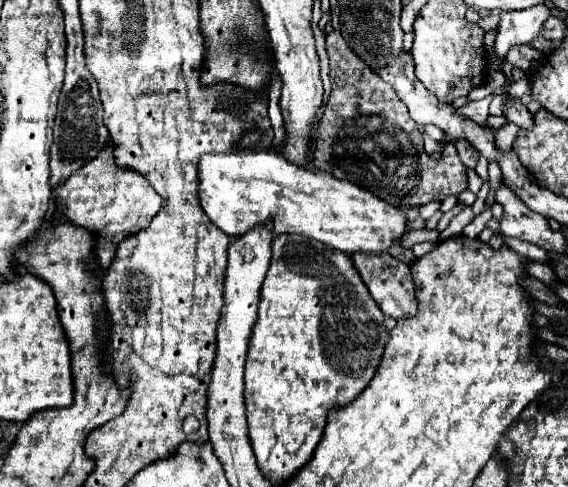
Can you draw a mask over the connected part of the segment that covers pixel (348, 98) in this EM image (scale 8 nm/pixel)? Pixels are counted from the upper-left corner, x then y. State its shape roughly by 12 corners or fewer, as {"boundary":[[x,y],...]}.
{"boundary":[[331,31],[311,163],[401,207],[459,195],[395,89]]}

